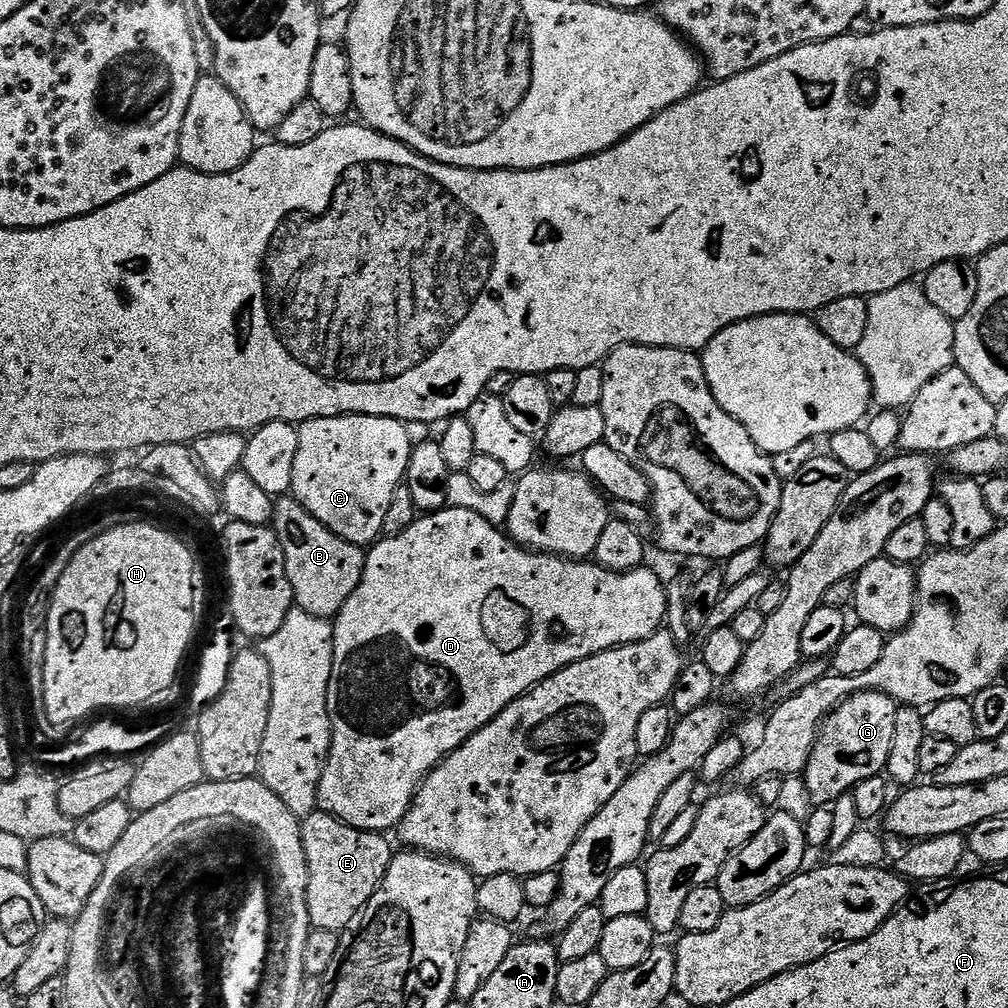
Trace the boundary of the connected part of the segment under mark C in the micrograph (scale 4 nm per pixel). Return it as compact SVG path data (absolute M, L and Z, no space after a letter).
M315 416L312 420L305 420L299 425L298 434L298 454L294 458L294 478L292 479L291 495L306 509L322 526L326 526L334 534L338 534L346 542L359 544L361 546L371 546L381 539L383 533L383 523L386 512L393 501L395 488L405 483L408 475L408 463L412 457L414 439L408 433L409 425L403 420L395 420L389 416Z

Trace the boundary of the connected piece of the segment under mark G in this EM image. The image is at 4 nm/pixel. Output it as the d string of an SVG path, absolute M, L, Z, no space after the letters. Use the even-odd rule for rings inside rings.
M859 692L826 717L816 733L808 765L802 773L813 805L831 806L838 798L849 795L860 782L887 769L897 707L895 700L881 692Z

